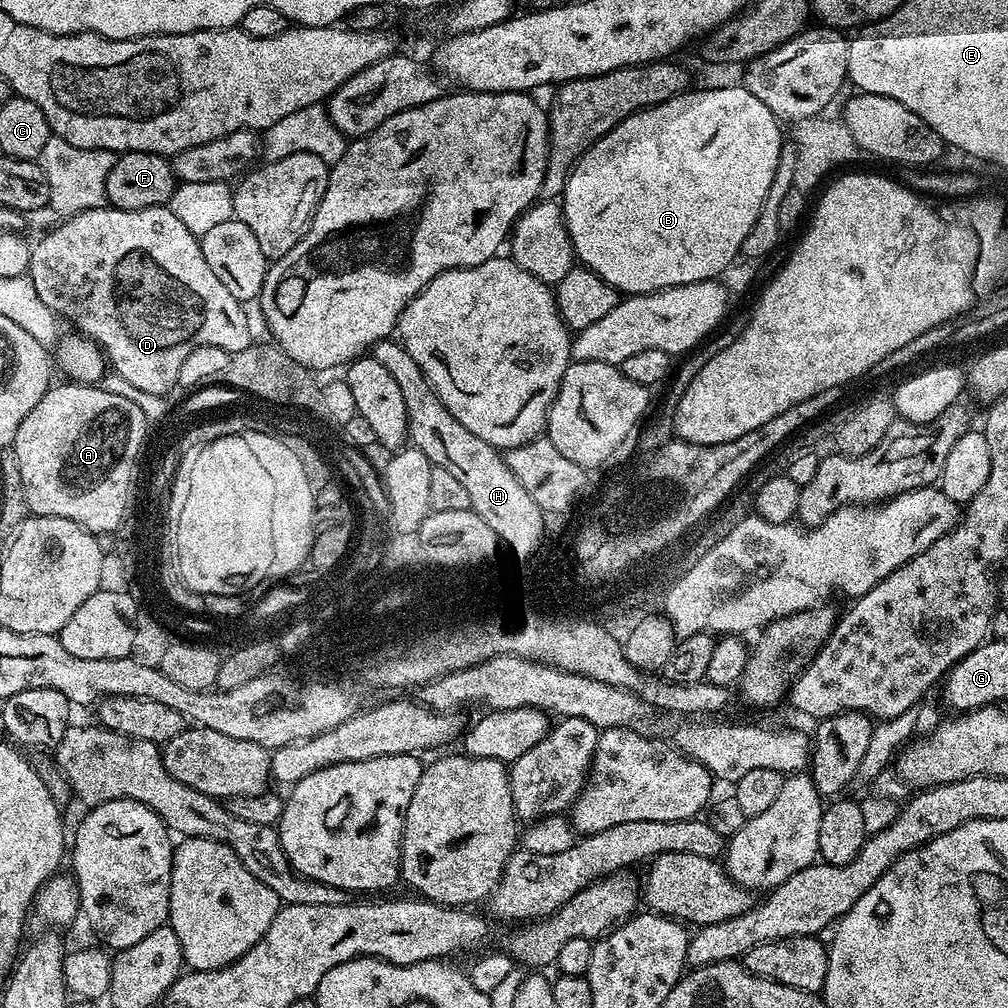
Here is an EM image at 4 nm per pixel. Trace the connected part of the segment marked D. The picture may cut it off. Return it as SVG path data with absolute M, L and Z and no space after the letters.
M103 206L96 209L87 209L85 212L74 213L67 218L60 220L61 224L57 228L52 228L40 241L35 241L32 244L32 253L30 254L30 266L28 267L26 275L34 282L34 290L38 290L38 298L42 298L42 302L46 302L46 306L51 312L56 313L61 321L69 320L73 324L75 331L81 336L86 336L93 340L94 343L100 345L101 352L104 353L107 363L110 365L111 371L117 376L126 378L126 382L130 382L134 386L138 386L138 390L146 390L146 394L158 394L163 396L171 393L171 388L174 389L180 382L180 371L182 370L182 362L186 362L186 354L190 354L190 350L194 350L198 346L218 346L222 350L226 350L229 354L245 350L254 343L254 336L252 336L252 328L248 325L248 316L244 313L245 305L234 298L234 294L230 294L230 290L226 290L226 286L222 286L222 282L218 282L218 277L214 275L214 270L210 270L210 265L206 262L206 258L202 258L202 250L200 249L200 241L190 230L186 230L186 226L182 226L182 222L175 214L172 213L171 207L161 206L159 208L143 208L142 210L122 210L121 208L113 208L111 206Z

